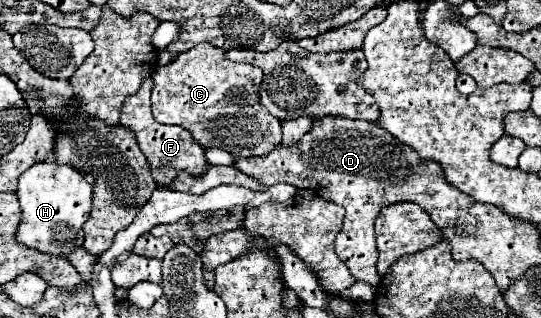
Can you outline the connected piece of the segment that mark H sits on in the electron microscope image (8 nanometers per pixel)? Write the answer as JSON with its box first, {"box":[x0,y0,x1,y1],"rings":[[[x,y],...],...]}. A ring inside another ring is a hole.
{"box":[16,161,92,257],"rings":[[[54,161],[36,163],[20,175],[16,193],[22,207],[22,223],[18,227],[16,239],[22,245],[60,257],[66,257],[70,251],[82,247],[82,225],[90,217],[92,185],[76,169],[68,165],[58,165]]]}

